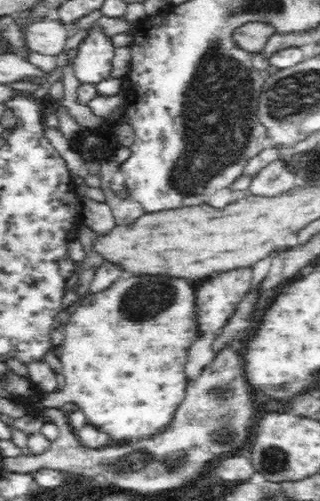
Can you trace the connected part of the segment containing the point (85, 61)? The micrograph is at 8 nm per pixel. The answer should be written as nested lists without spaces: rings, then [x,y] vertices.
[[[91,28],[84,33],[84,39],[78,45],[78,54],[72,61],[74,74],[78,78],[80,84],[91,83],[97,84],[102,80],[111,78],[112,62],[105,60],[105,34],[103,28]]]

